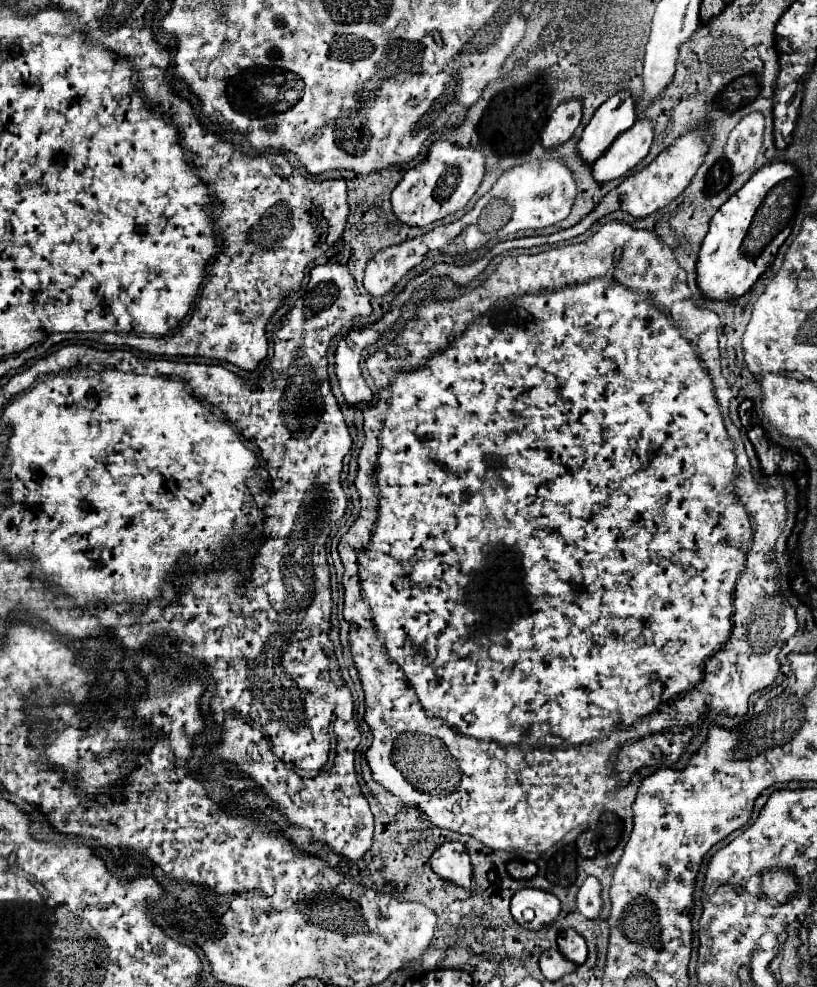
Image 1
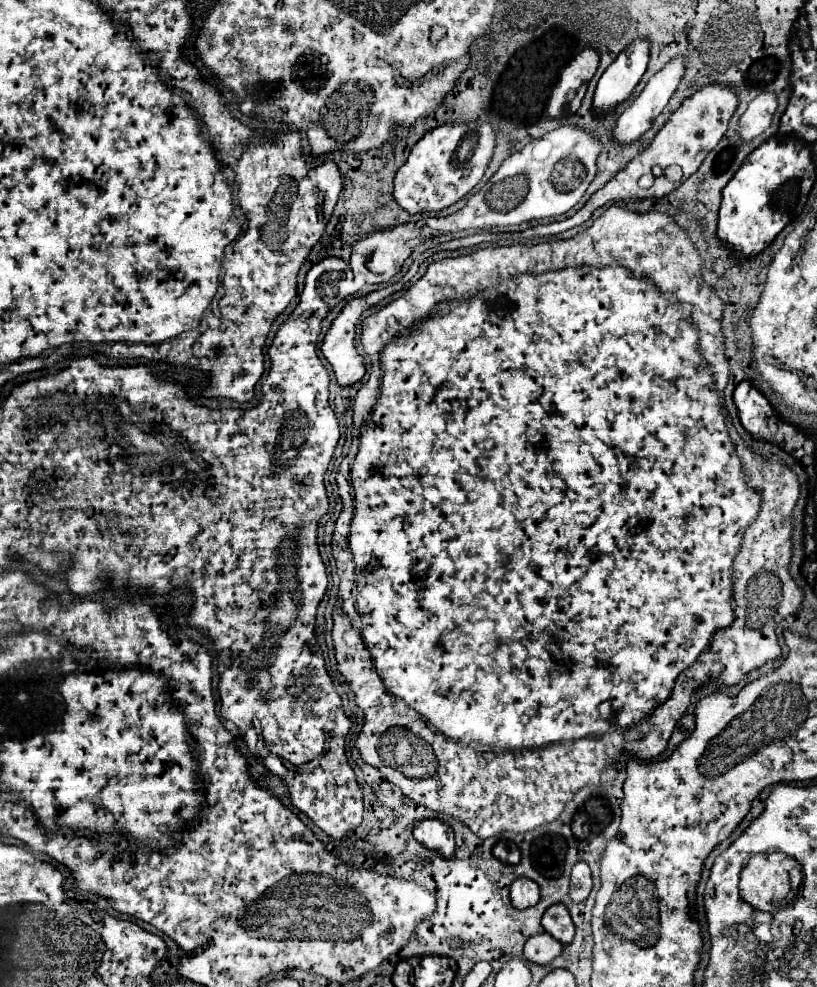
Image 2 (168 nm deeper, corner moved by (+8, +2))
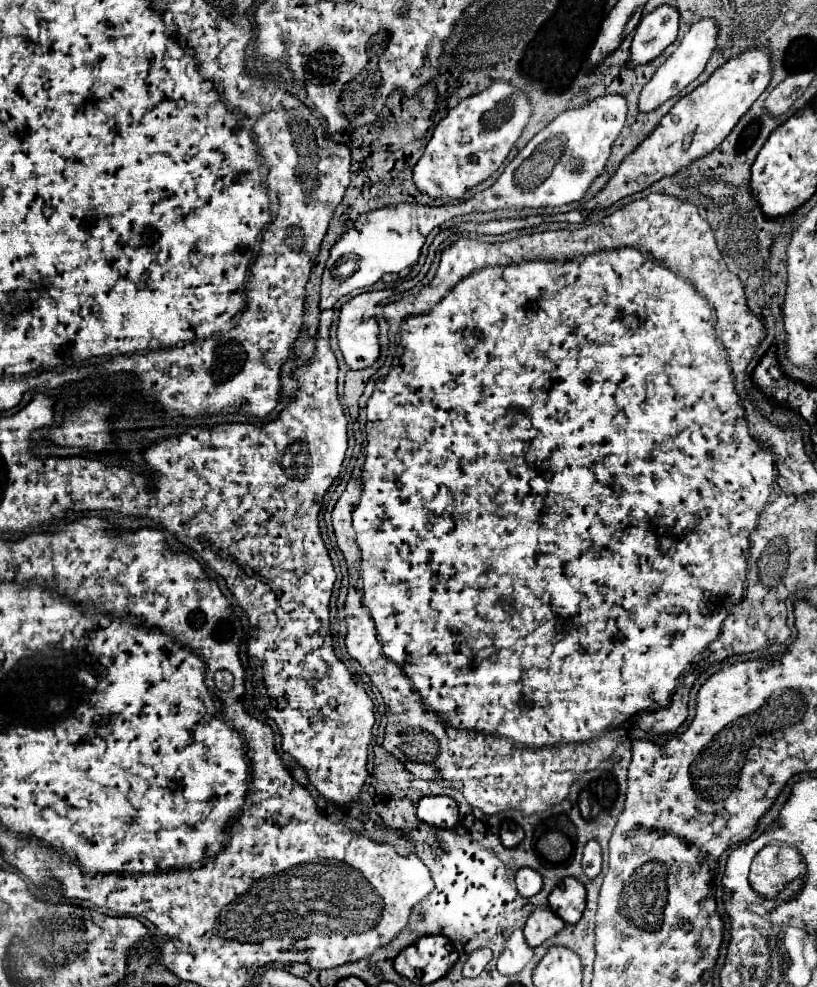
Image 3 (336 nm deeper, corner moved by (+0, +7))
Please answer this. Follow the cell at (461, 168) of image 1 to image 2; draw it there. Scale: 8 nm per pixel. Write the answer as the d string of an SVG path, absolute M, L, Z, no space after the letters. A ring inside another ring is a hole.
M446 123L428 131L412 149L406 165L394 179L394 197L408 213L440 211L460 201L482 179L496 145L496 131L490 123Z

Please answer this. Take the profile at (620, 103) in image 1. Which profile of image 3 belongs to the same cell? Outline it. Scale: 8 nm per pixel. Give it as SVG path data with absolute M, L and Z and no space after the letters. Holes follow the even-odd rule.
M660 6L646 14L632 38L630 58L626 68L640 68L650 60L658 58L666 46L670 46L678 36L678 12L672 6Z

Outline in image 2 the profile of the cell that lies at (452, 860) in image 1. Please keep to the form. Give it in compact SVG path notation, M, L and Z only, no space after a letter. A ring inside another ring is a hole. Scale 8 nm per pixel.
M422 819L414 827L414 839L430 849L436 849L444 857L452 857L456 849L452 827L440 819Z

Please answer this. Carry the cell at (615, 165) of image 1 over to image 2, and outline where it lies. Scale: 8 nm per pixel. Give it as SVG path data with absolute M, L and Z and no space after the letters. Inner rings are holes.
M674 57L668 61L644 87L644 91L632 101L632 105L618 117L614 129L614 141L620 145L632 143L642 137L658 113L666 107L674 91L678 89L686 71L686 59Z

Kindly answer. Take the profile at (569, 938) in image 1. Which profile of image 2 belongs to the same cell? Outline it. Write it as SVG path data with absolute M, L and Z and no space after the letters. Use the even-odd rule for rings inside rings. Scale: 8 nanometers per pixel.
M562 903L550 905L546 909L546 913L542 917L542 927L544 927L544 931L548 931L552 937L562 941L564 945L568 945L568 941L572 941L572 937L574 937L572 917L570 917L566 905L562 905Z

